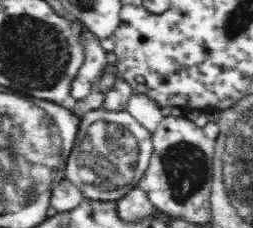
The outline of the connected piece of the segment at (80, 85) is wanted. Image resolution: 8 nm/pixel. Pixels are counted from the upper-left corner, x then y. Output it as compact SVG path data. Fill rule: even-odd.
M86 28L83 30L83 45L85 45L85 62L71 84L72 102L85 98L95 89L97 79L107 66L107 51L101 46L100 40Z

